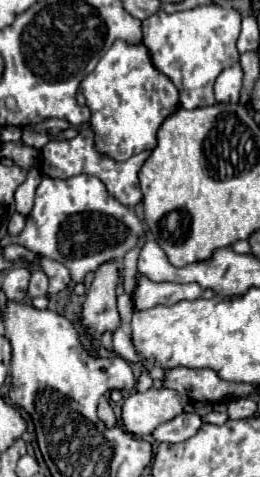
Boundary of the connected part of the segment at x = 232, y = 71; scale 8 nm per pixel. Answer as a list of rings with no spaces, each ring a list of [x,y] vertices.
[[[232,66],[226,68],[214,84],[214,94],[216,94],[216,102],[238,102],[240,96],[240,88],[242,88],[242,68]]]

